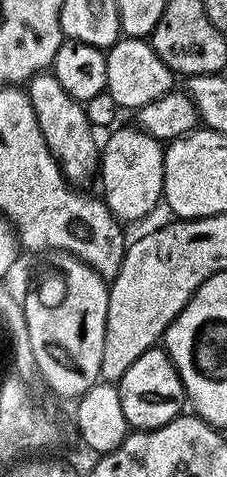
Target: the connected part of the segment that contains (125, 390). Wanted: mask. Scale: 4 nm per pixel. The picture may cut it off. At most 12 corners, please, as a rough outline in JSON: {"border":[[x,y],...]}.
{"border":[[153,347],[119,378],[132,430],[180,416],[185,394],[166,348]]}

